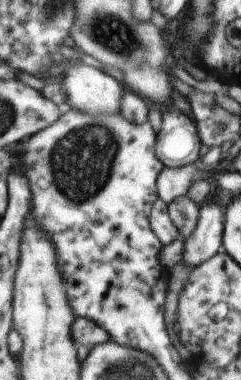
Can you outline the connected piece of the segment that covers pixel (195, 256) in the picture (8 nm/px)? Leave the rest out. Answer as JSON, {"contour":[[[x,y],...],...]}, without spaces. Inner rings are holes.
{"contour":[[[216,199],[198,207],[198,219],[193,232],[185,239],[182,260],[196,267],[221,250],[222,224],[220,205]]]}

